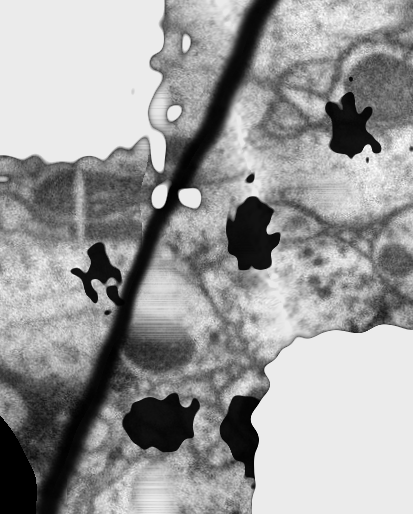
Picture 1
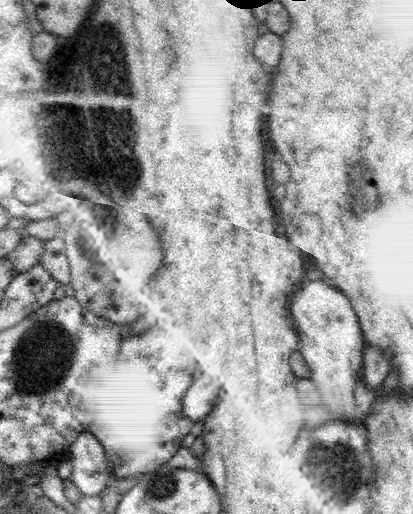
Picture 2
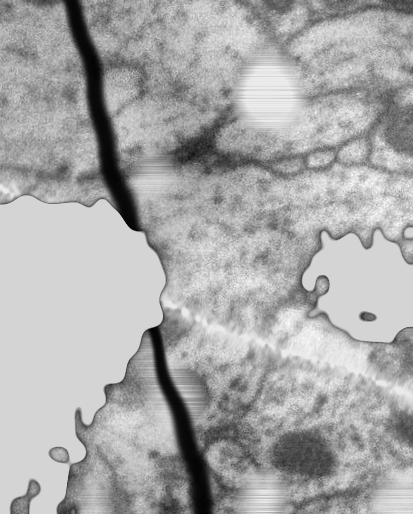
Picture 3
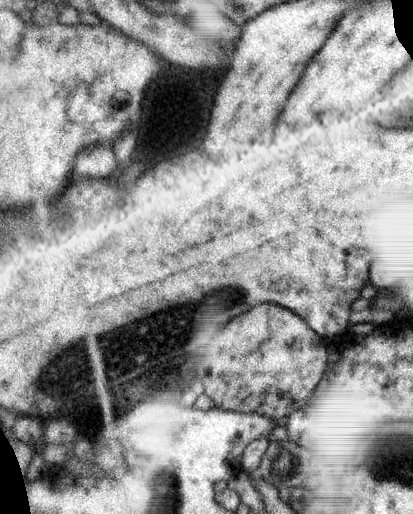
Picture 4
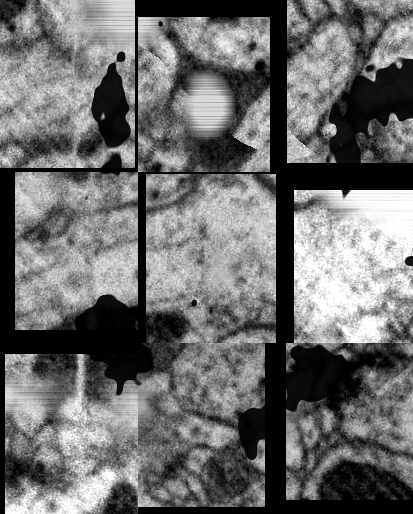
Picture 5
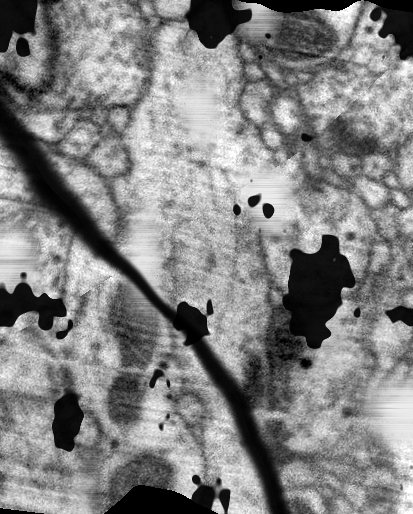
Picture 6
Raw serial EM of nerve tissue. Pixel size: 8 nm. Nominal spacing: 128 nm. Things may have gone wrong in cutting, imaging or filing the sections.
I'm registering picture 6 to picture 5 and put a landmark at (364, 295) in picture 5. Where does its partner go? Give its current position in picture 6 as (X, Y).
(210, 149)

